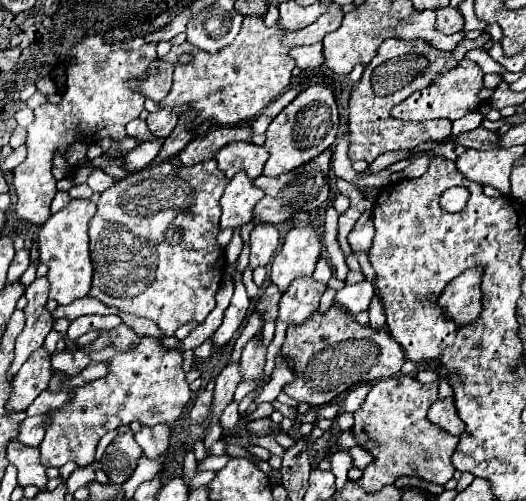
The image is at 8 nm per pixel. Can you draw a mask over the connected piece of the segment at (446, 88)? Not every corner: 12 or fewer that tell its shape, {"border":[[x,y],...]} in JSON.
{"border":[[464,58],[393,118],[457,120],[479,106],[483,70]]}

